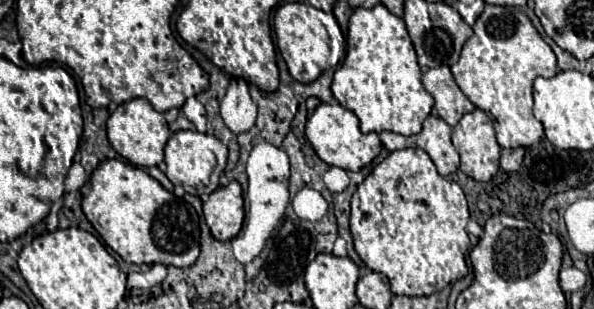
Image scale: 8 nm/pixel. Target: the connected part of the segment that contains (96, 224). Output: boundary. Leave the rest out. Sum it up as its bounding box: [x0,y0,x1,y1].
[81,159,199,267]

